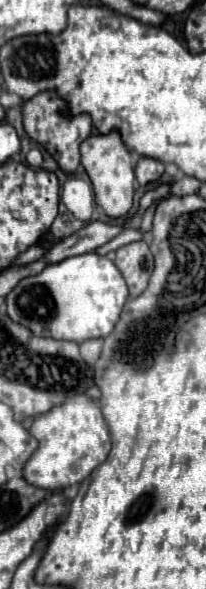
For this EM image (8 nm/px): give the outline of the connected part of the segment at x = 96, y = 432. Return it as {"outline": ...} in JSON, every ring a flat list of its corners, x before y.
{"outline":[[87,395,69,397,63,405,33,419,29,433,39,441,37,451,23,465,23,479,29,485,55,491,85,481,95,467,99,467,109,451,111,437,99,405]]}

